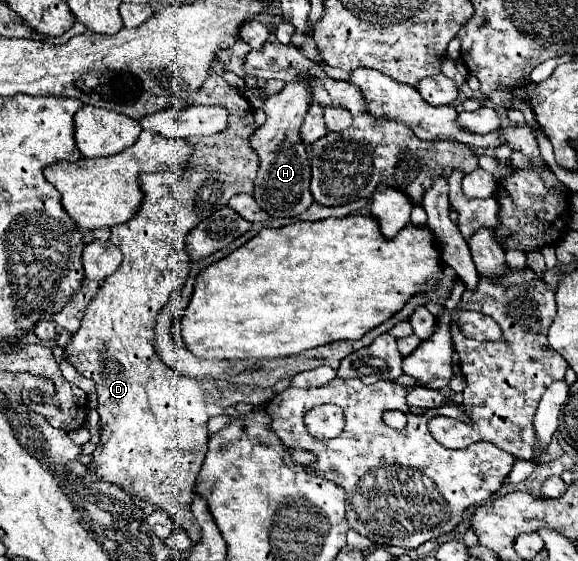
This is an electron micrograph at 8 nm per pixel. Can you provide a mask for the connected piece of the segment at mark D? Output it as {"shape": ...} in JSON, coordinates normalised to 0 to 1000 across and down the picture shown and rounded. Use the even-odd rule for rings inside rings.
{"shape":[[[370,125],[363,139],[349,150],[349,157],[329,171],[325,189],[367,185],[384,189],[398,203],[394,228],[360,246],[325,246],[332,260],[332,275],[315,314],[298,324],[298,307],[263,307],[242,310],[242,335],[249,342],[246,364],[228,392],[208,403],[194,403],[190,428],[208,442],[215,463],[204,481],[176,499],[170,524],[156,535],[138,588],[121,602],[114,617],[114,631],[121,635],[125,652],[149,674],[166,681],[170,699],[170,738],[176,752],[176,784],[161,807],[156,841],[166,845],[170,856],[204,863],[221,881],[235,881],[246,891],[270,898],[287,909],[308,941],[318,941],[332,966],[346,963],[346,941],[332,927],[329,895],[332,895],[332,863],[339,859],[356,802],[353,802],[353,766],[356,752],[367,742],[384,738],[391,727],[426,717],[436,724],[453,724],[474,709],[474,692],[450,688],[412,688],[381,677],[360,674],[322,674],[318,667],[304,667],[298,652],[284,649],[266,624],[266,581],[277,549],[291,538],[294,524],[301,524],[325,496],[329,460],[318,442],[322,417],[343,403],[367,378],[388,371],[394,357],[415,342],[439,342],[439,317],[446,307],[446,278],[433,260],[433,239],[443,232],[439,200],[433,193],[429,175],[422,175],[408,157],[401,157],[381,132]]]}

